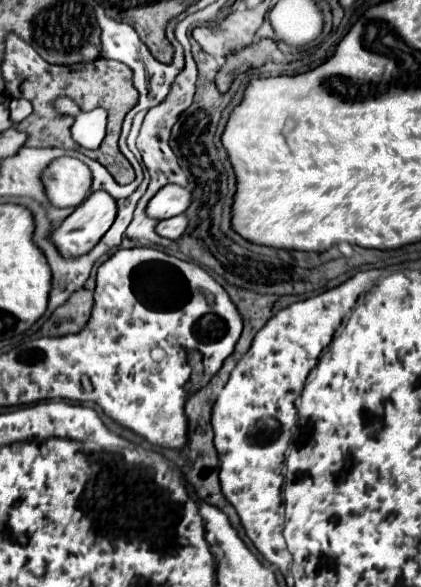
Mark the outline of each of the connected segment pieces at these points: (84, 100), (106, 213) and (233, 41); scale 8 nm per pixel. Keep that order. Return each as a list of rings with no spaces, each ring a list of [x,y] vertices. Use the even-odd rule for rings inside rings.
[[[8,33],[6,35],[6,57],[4,57],[4,79],[8,79],[8,81],[12,79],[12,83],[18,85],[20,97],[28,99],[34,107],[34,111],[22,123],[16,125],[18,131],[28,135],[28,139],[26,139],[28,147],[72,149],[72,145],[76,145],[72,141],[72,135],[70,135],[70,127],[74,123],[74,117],[72,115],[60,115],[54,109],[54,101],[58,97],[72,99],[82,111],[90,111],[98,105],[114,105],[114,127],[108,127],[108,133],[104,137],[104,147],[100,147],[96,151],[88,151],[82,147],[78,147],[78,149],[82,153],[86,153],[88,157],[100,161],[114,175],[116,183],[126,185],[130,181],[134,181],[134,169],[118,149],[118,137],[120,137],[122,121],[124,121],[126,113],[138,101],[138,91],[132,85],[132,71],[124,63],[98,57],[92,63],[74,63],[72,67],[50,65],[28,43],[24,43],[16,33]]]
[[[94,191],[88,195],[88,199],[84,199],[84,203],[80,203],[62,223],[60,227],[52,229],[52,243],[56,245],[56,249],[60,251],[60,255],[64,255],[66,259],[76,259],[80,255],[86,255],[88,251],[92,251],[92,247],[102,239],[102,235],[110,229],[110,225],[116,219],[116,201],[106,193],[106,191]]]
[[[256,9],[232,11],[216,25],[196,27],[192,35],[206,53],[216,57],[218,61],[224,61],[226,55],[248,47],[254,41],[256,29],[262,25],[262,21],[264,13]]]

